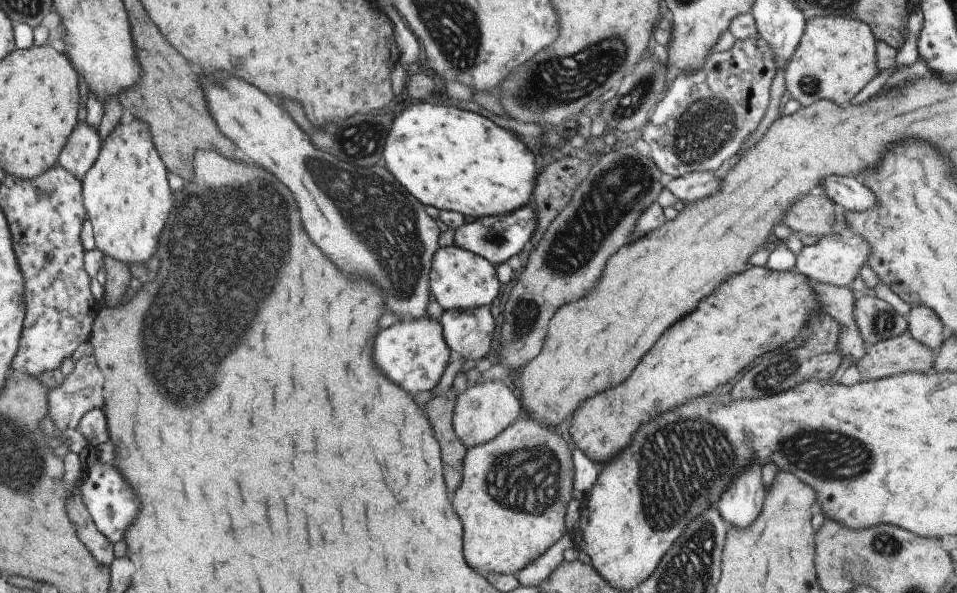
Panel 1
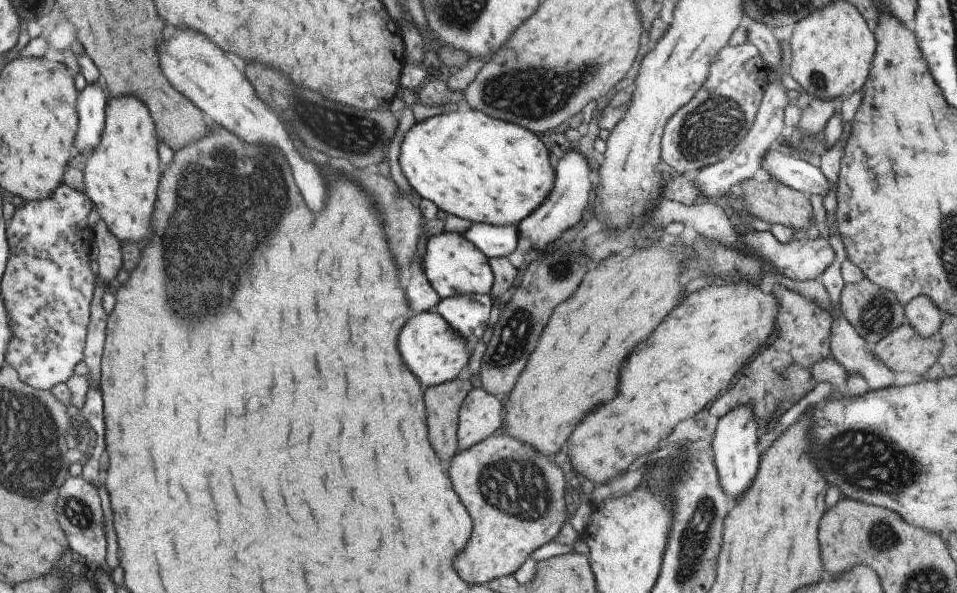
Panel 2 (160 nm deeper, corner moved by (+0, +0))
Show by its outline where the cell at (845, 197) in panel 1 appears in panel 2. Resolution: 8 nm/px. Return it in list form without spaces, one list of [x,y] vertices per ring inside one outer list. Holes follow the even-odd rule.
[[[778,146],[765,152],[760,168],[765,170],[773,181],[807,196],[816,194],[823,198],[830,189],[827,179],[819,168],[811,166],[797,156],[787,154]]]

